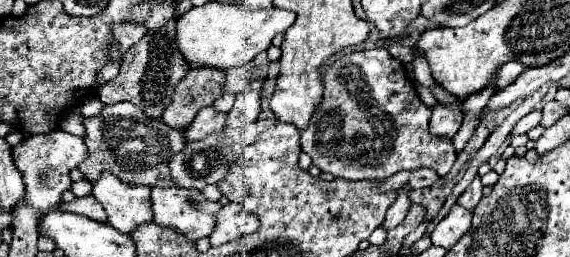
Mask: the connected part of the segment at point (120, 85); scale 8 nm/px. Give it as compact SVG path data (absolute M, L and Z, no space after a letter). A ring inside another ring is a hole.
M172 18L160 30L148 32L140 42L130 46L130 50L122 58L120 74L106 86L98 88L98 98L102 104L116 104L116 102L128 100L140 106L146 112L146 116L160 118L162 110L172 100L174 86L178 84L178 80L186 76L188 68L190 64L186 62L186 58L176 46L176 20Z

